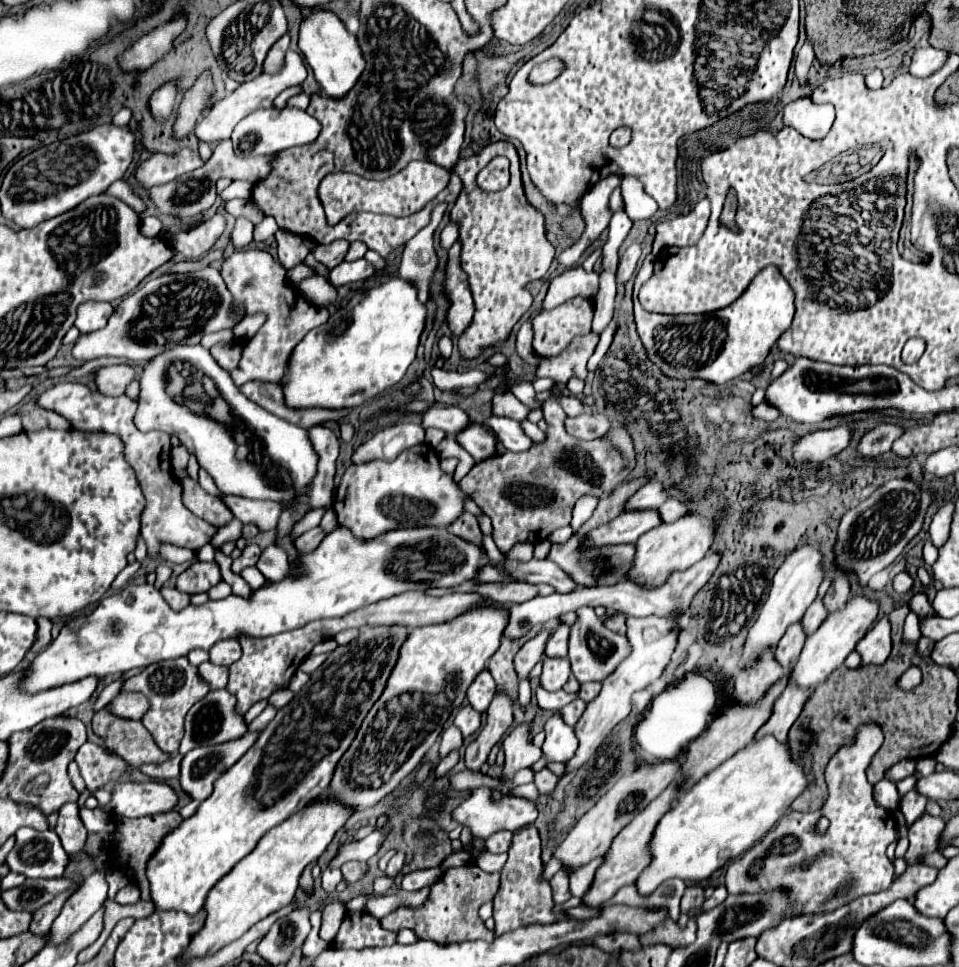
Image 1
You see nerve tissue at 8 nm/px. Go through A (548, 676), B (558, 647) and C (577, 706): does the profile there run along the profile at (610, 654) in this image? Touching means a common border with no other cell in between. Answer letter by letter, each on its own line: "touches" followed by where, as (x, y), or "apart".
A: touches (570, 664)
B: touches (568, 642)
C: apart

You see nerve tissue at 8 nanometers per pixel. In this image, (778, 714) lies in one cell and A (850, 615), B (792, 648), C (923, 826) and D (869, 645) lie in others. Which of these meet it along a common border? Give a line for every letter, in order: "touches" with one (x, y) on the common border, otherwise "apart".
A: touches (799, 686)
B: apart
C: apart
D: apart

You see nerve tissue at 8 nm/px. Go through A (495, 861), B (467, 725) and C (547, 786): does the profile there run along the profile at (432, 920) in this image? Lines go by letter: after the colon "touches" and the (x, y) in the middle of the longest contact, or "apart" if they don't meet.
A: touches (483, 869)
B: apart
C: apart

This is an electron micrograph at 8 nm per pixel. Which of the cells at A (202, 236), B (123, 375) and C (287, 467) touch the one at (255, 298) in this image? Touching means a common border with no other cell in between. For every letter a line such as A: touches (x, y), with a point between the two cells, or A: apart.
A: apart
B: apart
C: touches (233, 380)

